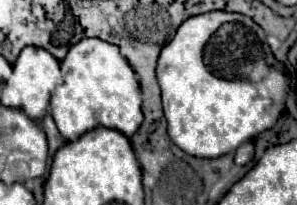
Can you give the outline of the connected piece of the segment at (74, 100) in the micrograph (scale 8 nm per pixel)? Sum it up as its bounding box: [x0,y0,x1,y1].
[49,39,143,141]

